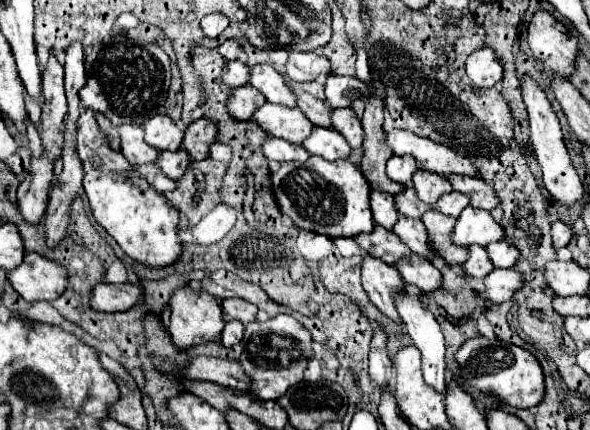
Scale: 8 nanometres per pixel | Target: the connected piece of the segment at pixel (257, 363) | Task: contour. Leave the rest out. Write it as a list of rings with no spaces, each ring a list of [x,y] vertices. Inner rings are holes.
[[[278,314],[268,322],[254,320],[246,324],[240,346],[240,362],[244,366],[244,372],[252,378],[252,394],[256,394],[260,400],[276,400],[284,396],[290,386],[302,380],[304,370],[314,356],[310,332],[290,314]]]

